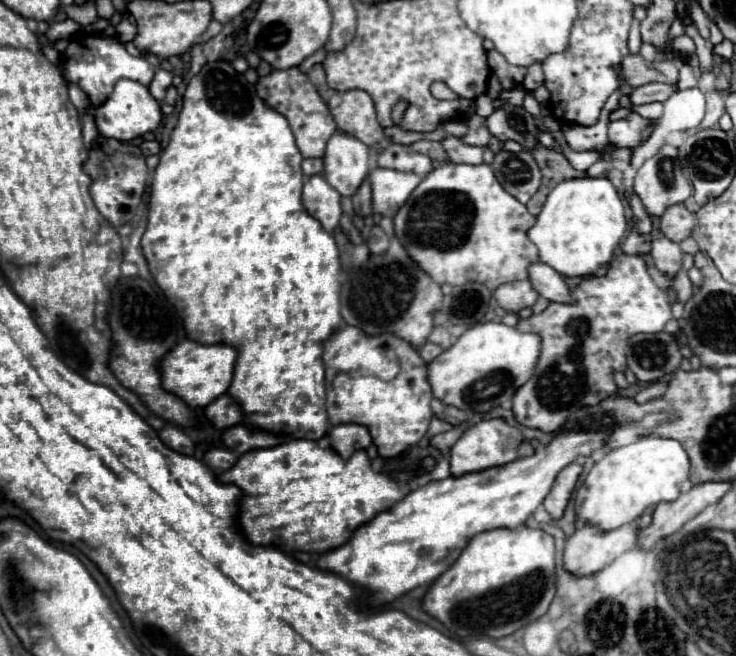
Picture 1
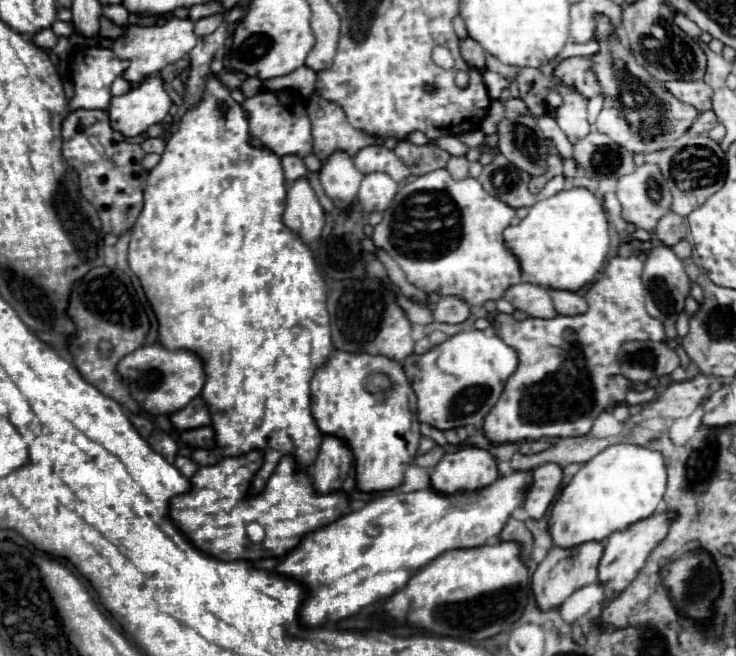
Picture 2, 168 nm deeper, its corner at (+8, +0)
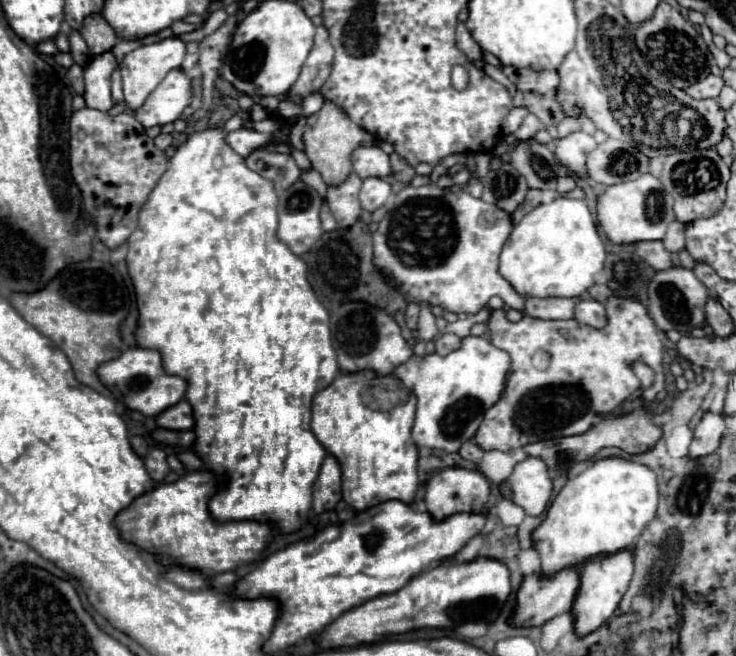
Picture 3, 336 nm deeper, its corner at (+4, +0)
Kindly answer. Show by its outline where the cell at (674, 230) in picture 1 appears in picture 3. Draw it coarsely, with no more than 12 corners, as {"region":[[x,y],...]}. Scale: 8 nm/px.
{"region":[[673,221],[663,239],[669,253],[685,247],[685,225]]}

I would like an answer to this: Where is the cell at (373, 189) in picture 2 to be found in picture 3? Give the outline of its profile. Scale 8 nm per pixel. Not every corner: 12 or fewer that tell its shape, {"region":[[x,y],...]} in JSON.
{"region":[[369,177],[361,187],[361,207],[375,211],[391,197],[385,179]]}

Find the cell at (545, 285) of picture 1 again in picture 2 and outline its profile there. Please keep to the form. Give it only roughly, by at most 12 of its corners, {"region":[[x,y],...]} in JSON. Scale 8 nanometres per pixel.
{"region":[[549,291],[557,313],[581,315],[585,299],[573,291]]}

